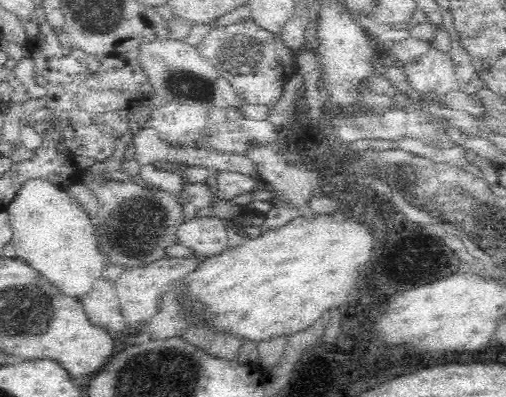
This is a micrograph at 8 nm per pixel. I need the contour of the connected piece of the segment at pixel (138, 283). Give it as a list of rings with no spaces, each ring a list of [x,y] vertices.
[[[167,257],[159,261],[139,267],[139,269],[127,269],[119,275],[115,281],[115,291],[121,305],[121,315],[129,325],[139,323],[145,319],[145,315],[154,315],[155,301],[159,293],[167,291],[173,283],[183,279],[184,275],[193,271],[201,259]]]

